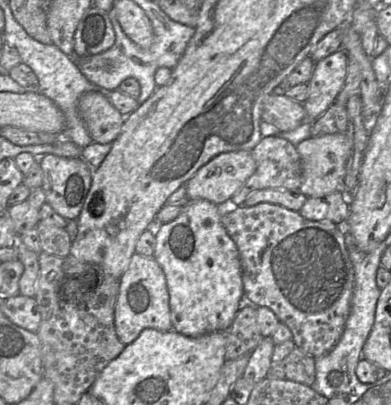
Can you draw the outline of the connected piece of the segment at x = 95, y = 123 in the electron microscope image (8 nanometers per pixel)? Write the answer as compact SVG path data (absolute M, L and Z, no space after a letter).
M101 89L83 93L77 102L77 109L93 142L112 144L120 135L125 117L110 103Z

